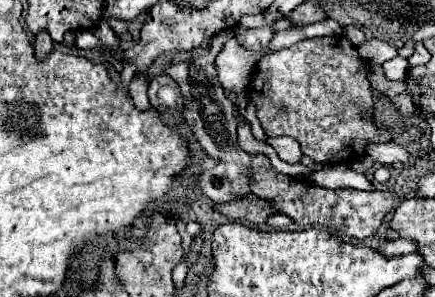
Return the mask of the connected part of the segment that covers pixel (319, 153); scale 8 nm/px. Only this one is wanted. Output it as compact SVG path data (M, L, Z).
M320 36L302 40L290 48L264 56L250 84L250 98L258 108L260 124L266 136L290 136L300 142L302 154L320 164L352 164L364 156L370 144L390 142L388 130L374 122L374 92L368 82L368 66L346 36Z

